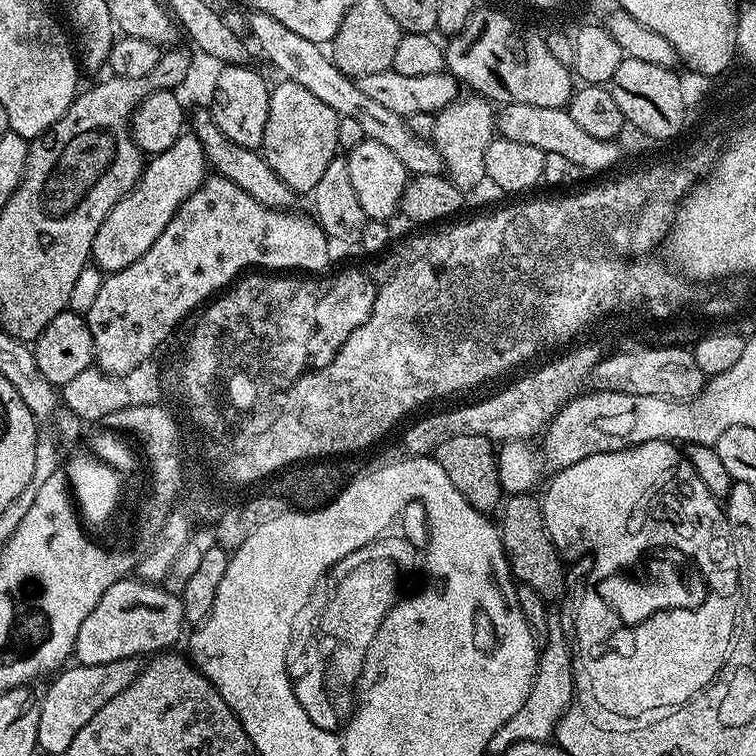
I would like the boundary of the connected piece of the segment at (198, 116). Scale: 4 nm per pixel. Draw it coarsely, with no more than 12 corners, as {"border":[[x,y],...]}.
{"border":[[197,107],[190,128],[215,175],[268,208],[298,200],[257,149],[238,146]]}

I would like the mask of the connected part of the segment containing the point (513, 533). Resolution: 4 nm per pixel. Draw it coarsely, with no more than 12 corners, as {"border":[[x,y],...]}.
{"border":[[527,492],[503,501],[498,531],[513,577],[553,602],[566,564]]}

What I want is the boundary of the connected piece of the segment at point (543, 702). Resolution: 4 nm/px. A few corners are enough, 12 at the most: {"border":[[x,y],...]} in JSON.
{"border":[[556,610],[518,714],[490,738],[499,754],[553,739],[574,691],[574,648]]}

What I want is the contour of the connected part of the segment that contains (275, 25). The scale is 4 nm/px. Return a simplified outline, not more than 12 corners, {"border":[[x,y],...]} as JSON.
{"border":[[249,11],[250,36],[283,79],[306,86],[413,177],[444,172],[431,139],[362,94],[321,45]]}

